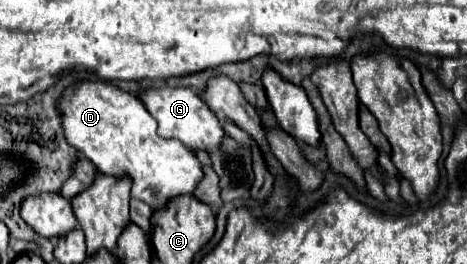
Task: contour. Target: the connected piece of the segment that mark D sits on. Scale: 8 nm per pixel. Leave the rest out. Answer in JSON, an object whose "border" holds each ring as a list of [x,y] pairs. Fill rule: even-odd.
{"border":[[[83,81],[77,83],[75,87],[67,89],[59,109],[63,113],[63,127],[65,127],[65,137],[67,141],[83,153],[87,159],[91,159],[97,169],[105,175],[113,177],[129,177],[133,181],[131,195],[133,199],[139,199],[147,203],[153,211],[165,209],[171,199],[181,197],[181,195],[193,195],[197,185],[203,181],[203,167],[199,159],[181,147],[181,143],[173,143],[173,139],[165,141],[157,135],[157,121],[151,117],[151,113],[145,109],[139,97],[133,93],[127,93],[111,83],[101,83],[101,81]]]}

